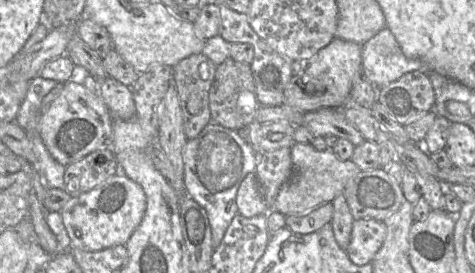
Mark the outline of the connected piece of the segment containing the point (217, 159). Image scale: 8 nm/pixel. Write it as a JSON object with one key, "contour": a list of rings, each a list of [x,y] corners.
{"contour":[[[210,122],[198,136],[187,139],[183,148],[184,185],[186,193],[201,206],[208,217],[212,234],[213,249],[218,247],[234,216],[238,214],[236,195],[243,179],[253,174],[257,166],[258,152],[237,131]]]}

